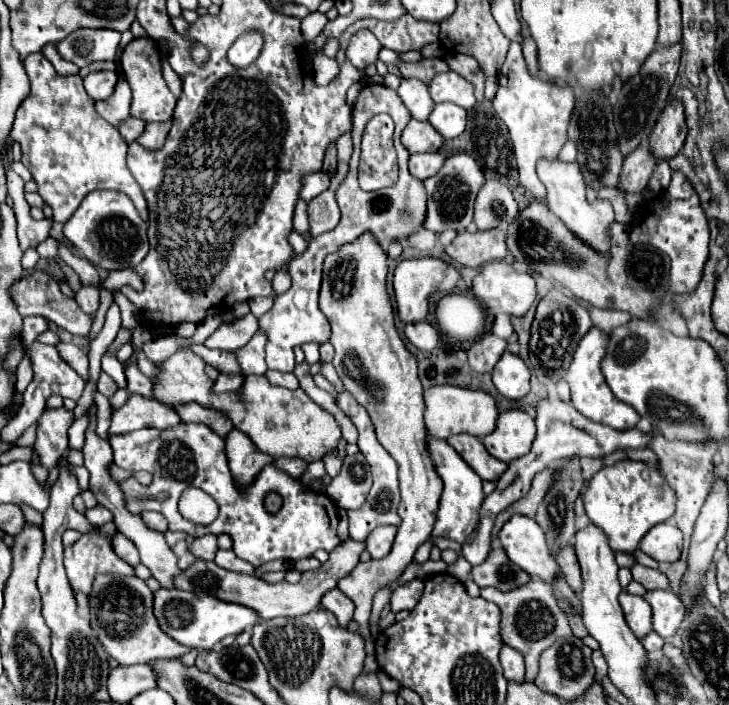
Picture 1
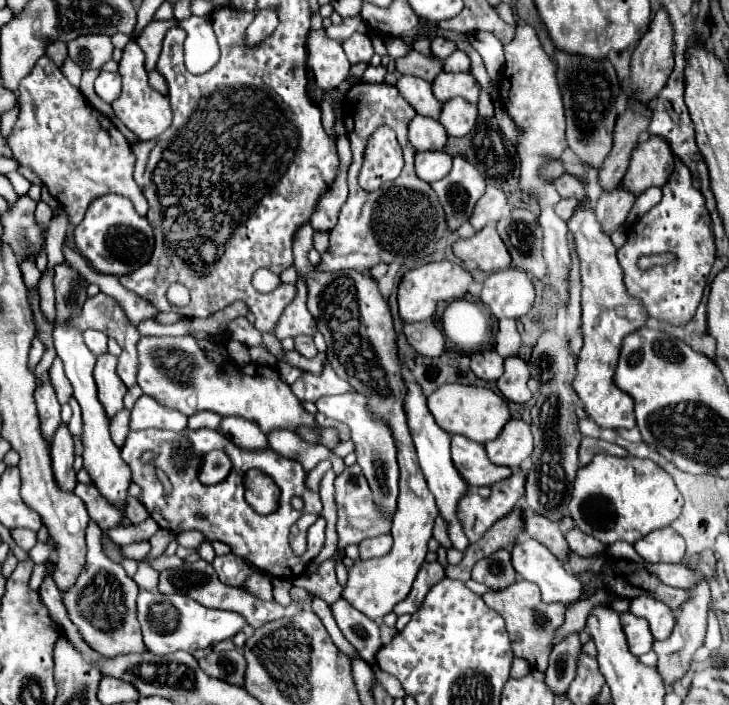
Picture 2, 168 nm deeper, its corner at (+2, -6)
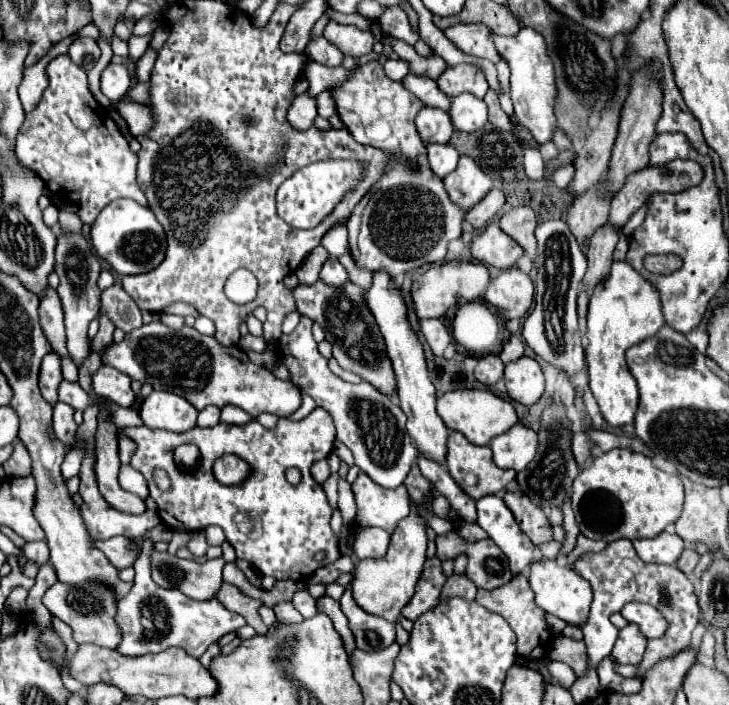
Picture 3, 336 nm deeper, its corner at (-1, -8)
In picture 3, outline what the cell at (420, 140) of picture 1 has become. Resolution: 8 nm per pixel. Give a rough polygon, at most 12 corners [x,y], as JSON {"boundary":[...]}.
{"boundary":[[423,106],[415,126],[425,144],[445,144],[453,134],[451,116]]}

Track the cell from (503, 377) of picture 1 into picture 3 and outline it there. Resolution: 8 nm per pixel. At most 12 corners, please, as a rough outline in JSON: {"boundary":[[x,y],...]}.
{"boundary":[[521,356],[505,364],[511,400],[535,404],[545,378],[535,358]]}

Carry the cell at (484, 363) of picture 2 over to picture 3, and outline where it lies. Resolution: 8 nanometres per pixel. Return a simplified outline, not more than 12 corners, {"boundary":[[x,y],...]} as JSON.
{"boundary":[[495,354],[481,356],[475,378],[493,386],[503,378],[503,362]]}

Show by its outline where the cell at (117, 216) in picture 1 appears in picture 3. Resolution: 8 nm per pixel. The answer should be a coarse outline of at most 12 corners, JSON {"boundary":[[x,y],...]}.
{"boundary":[[135,200],[97,216],[91,242],[119,274],[163,262],[165,230]]}

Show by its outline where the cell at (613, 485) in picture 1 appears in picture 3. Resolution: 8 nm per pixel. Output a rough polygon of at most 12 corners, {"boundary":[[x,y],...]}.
{"boundary":[[615,448],[573,482],[581,534],[653,538],[681,516],[679,476]]}

